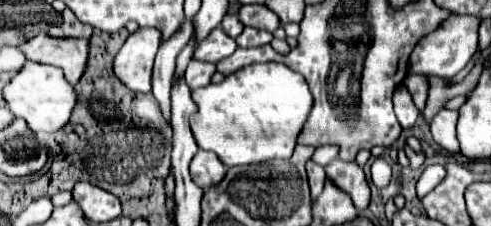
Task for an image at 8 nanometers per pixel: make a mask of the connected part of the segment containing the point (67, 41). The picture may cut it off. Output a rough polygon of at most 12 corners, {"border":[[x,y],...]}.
{"border":[[37,34],[27,60],[63,68],[71,84],[85,72],[89,40]]}

